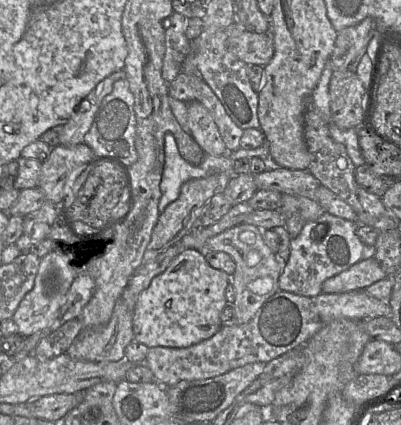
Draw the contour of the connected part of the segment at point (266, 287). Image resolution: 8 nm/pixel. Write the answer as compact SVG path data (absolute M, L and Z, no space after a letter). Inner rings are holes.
M241 223L216 236L208 239L201 251L222 251L232 256L236 263L236 269L232 275L236 297L232 304L236 319L235 325L248 323L257 313L262 304L274 295L279 288L281 264L277 259L277 253L273 253L264 242L260 228Z

